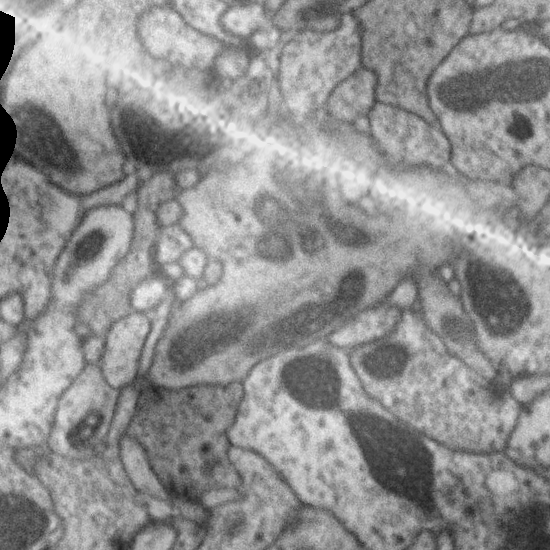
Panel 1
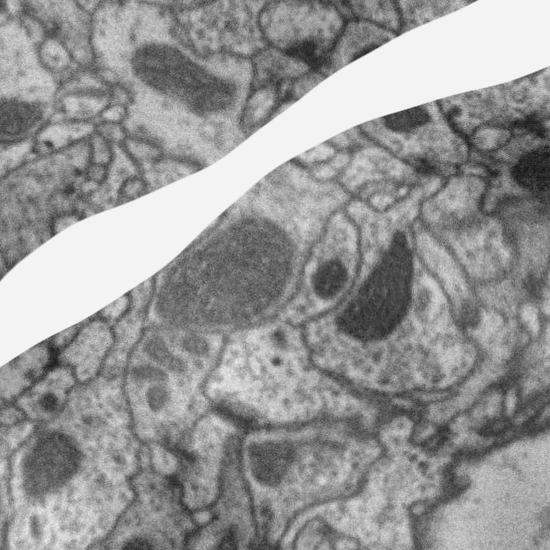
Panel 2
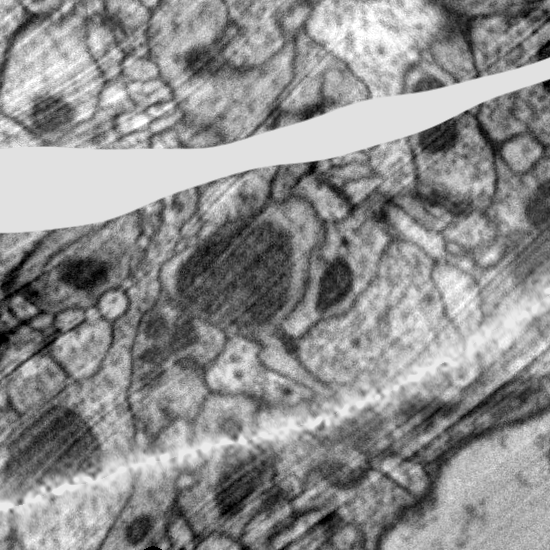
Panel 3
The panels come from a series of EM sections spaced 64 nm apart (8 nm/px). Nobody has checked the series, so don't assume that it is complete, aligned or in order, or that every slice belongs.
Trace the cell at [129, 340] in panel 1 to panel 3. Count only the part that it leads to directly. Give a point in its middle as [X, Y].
[80, 352]

